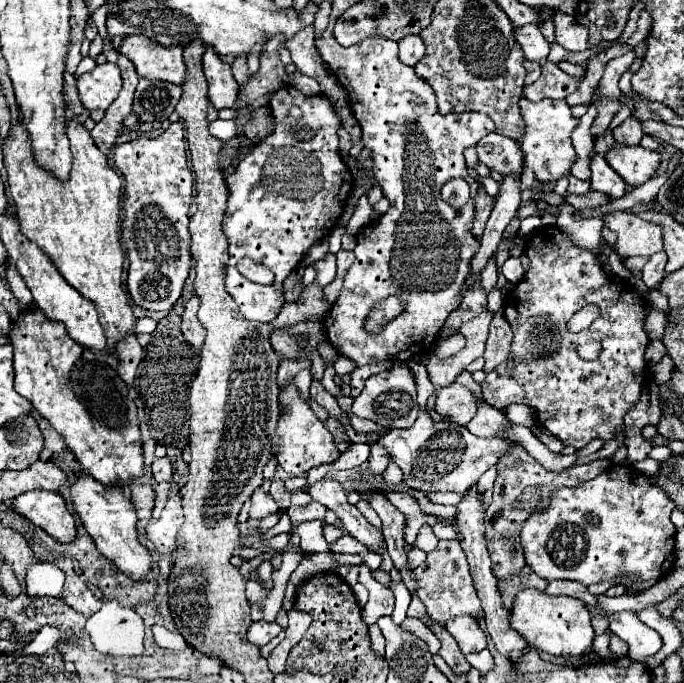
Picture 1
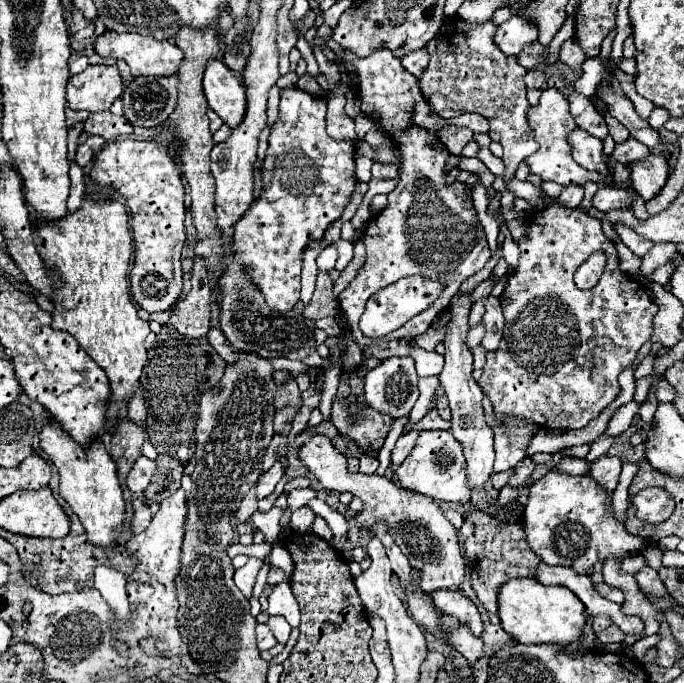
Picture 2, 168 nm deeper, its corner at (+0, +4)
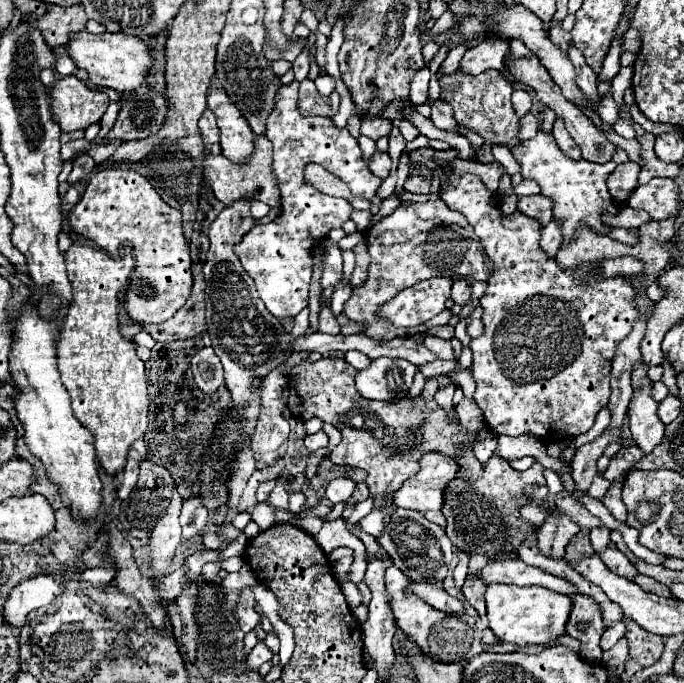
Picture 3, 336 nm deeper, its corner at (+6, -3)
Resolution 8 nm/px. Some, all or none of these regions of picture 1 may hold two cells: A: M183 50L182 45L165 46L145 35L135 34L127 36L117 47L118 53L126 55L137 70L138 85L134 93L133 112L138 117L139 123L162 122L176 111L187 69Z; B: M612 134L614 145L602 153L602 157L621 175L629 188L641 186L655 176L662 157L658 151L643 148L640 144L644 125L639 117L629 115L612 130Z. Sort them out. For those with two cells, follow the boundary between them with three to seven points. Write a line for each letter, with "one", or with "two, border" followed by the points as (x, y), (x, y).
A: two, border (138, 78), (168, 81), (181, 86)
B: two, border (614, 140), (616, 139), (624, 144), (639, 144)

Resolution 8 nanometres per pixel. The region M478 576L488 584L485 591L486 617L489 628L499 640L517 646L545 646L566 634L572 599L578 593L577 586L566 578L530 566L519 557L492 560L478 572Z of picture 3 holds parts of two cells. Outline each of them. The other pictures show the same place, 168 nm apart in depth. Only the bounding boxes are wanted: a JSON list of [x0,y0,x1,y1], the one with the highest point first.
[[478,557,578,599],[485,584,572,646]]

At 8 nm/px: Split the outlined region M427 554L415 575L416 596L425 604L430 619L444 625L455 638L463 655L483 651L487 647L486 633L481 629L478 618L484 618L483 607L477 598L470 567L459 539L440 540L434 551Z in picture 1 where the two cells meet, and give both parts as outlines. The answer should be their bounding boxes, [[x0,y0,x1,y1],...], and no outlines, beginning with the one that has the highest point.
[[415,539,484,625],[445,615,487,656]]

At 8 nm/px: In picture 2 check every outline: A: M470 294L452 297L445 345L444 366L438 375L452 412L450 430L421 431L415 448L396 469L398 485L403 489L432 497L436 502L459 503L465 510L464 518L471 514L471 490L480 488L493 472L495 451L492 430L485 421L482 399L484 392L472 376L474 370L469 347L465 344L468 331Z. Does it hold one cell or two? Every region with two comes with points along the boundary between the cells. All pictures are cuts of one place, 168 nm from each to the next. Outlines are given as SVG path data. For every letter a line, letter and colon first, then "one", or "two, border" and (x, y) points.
A: two, border (450, 429), (453, 437), (460, 444), (464, 455), (466, 481), (467, 485), (471, 488)

